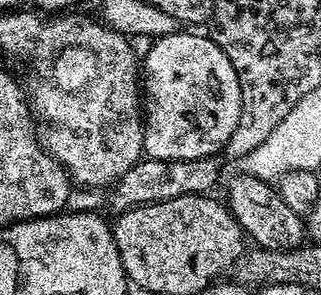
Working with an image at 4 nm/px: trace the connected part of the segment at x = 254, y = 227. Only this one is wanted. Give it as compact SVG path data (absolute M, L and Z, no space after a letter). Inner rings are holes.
M239 172L239 177L230 181L226 189L225 204L241 227L243 234L250 237L259 249L296 249L304 241L304 221L296 211L292 211L284 199L276 195L275 190L267 181L253 177L248 172Z

